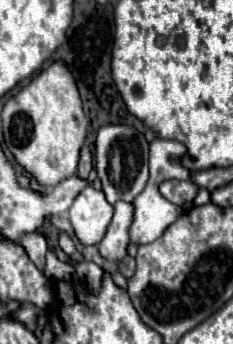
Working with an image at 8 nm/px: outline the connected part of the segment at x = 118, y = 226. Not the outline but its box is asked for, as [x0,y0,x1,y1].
[98,201,134,261]

